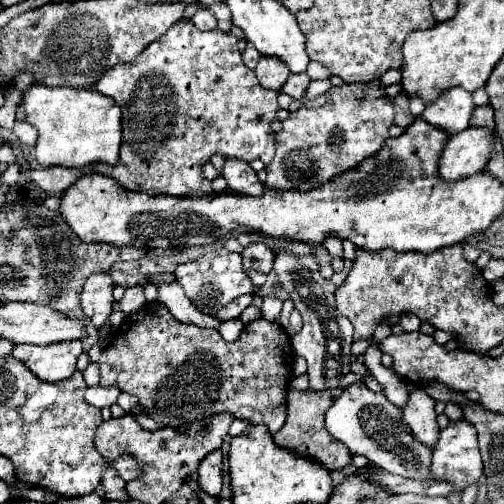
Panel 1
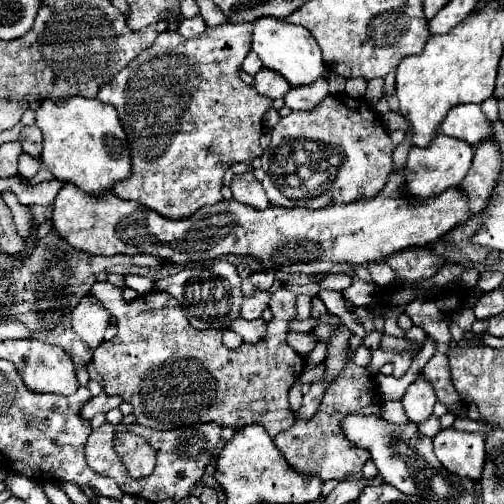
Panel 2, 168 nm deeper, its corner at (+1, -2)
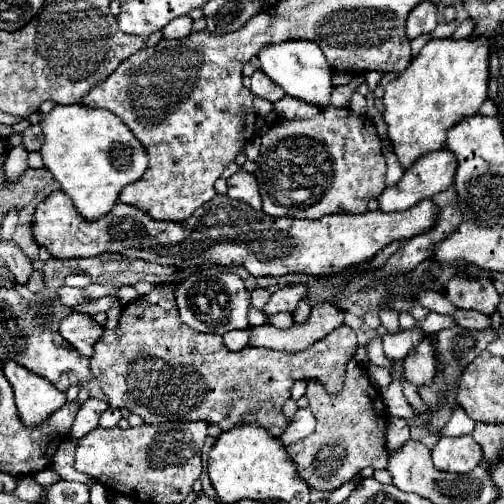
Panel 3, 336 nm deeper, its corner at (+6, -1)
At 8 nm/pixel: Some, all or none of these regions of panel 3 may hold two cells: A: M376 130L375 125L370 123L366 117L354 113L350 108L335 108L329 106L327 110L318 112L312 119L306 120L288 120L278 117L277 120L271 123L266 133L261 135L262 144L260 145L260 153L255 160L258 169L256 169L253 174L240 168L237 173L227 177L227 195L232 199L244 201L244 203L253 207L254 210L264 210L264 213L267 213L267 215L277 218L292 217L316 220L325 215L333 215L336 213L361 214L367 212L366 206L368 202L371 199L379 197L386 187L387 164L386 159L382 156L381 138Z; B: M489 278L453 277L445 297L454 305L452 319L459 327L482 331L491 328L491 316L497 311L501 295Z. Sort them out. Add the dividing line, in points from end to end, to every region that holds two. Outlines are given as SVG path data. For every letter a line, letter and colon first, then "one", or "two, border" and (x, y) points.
A: two, border (254, 174), (258, 192), (262, 209)
B: two, border (454, 308), (464, 307), (479, 310), (490, 316)

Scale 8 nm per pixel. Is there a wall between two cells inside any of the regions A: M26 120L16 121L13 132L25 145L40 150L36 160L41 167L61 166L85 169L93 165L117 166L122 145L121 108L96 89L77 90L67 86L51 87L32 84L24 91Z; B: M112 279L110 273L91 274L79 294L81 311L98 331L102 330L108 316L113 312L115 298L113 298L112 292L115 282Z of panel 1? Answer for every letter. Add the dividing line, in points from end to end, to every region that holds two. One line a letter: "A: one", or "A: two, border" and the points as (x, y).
A: two, border (25, 121), (38, 134), (37, 148)
B: one

